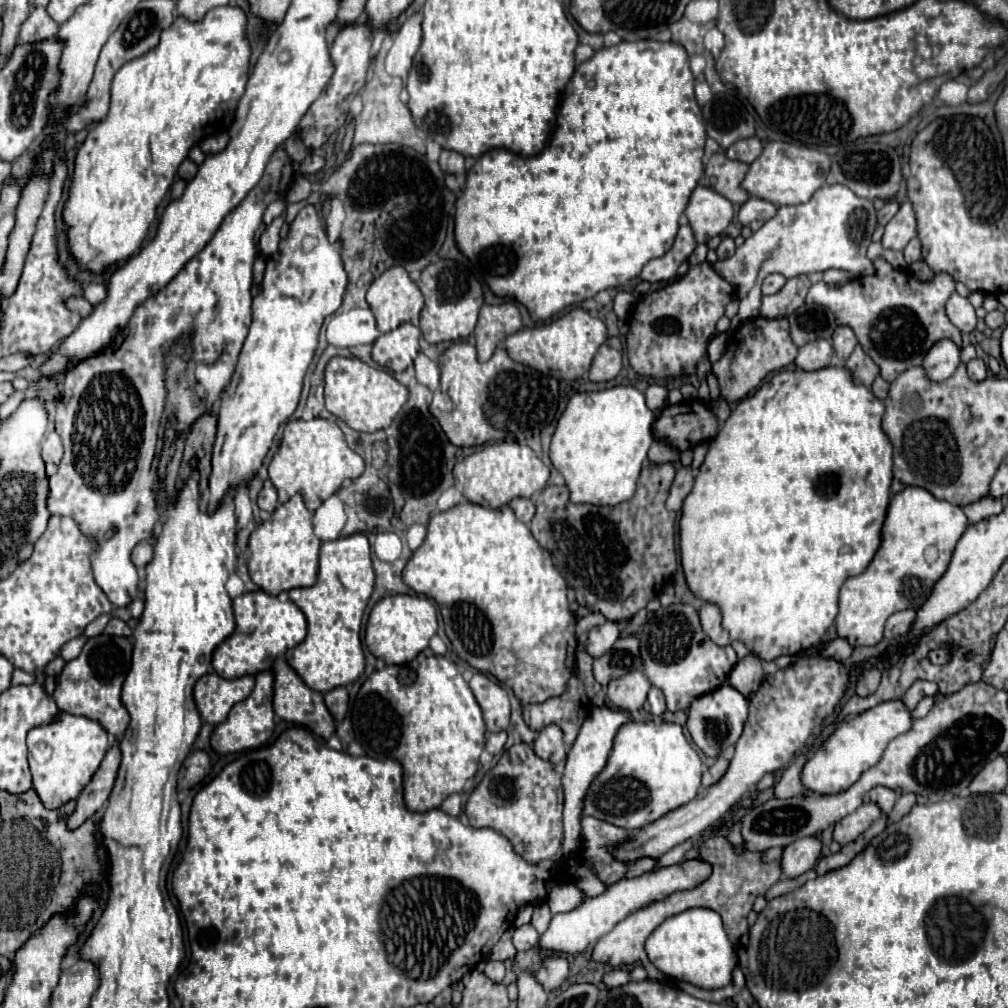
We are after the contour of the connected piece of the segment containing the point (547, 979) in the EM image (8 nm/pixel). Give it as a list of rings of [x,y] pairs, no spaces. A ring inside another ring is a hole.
[[[550,954],[544,958],[540,970],[536,972],[536,982],[540,982],[540,986],[544,986],[544,990],[554,992],[556,988],[562,986],[566,976],[568,976],[566,958],[560,954]]]

